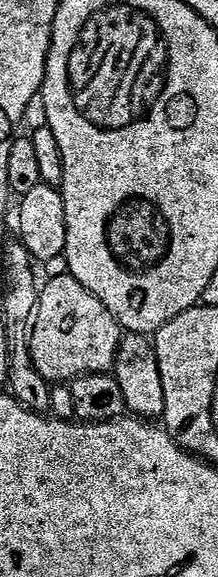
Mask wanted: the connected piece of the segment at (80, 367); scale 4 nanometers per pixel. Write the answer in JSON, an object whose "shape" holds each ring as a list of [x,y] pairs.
{"shape":[[[68,275],[53,277],[39,289],[35,320],[29,338],[30,353],[39,375],[50,383],[72,383],[77,377],[112,370],[123,330],[117,320],[79,283]]]}

